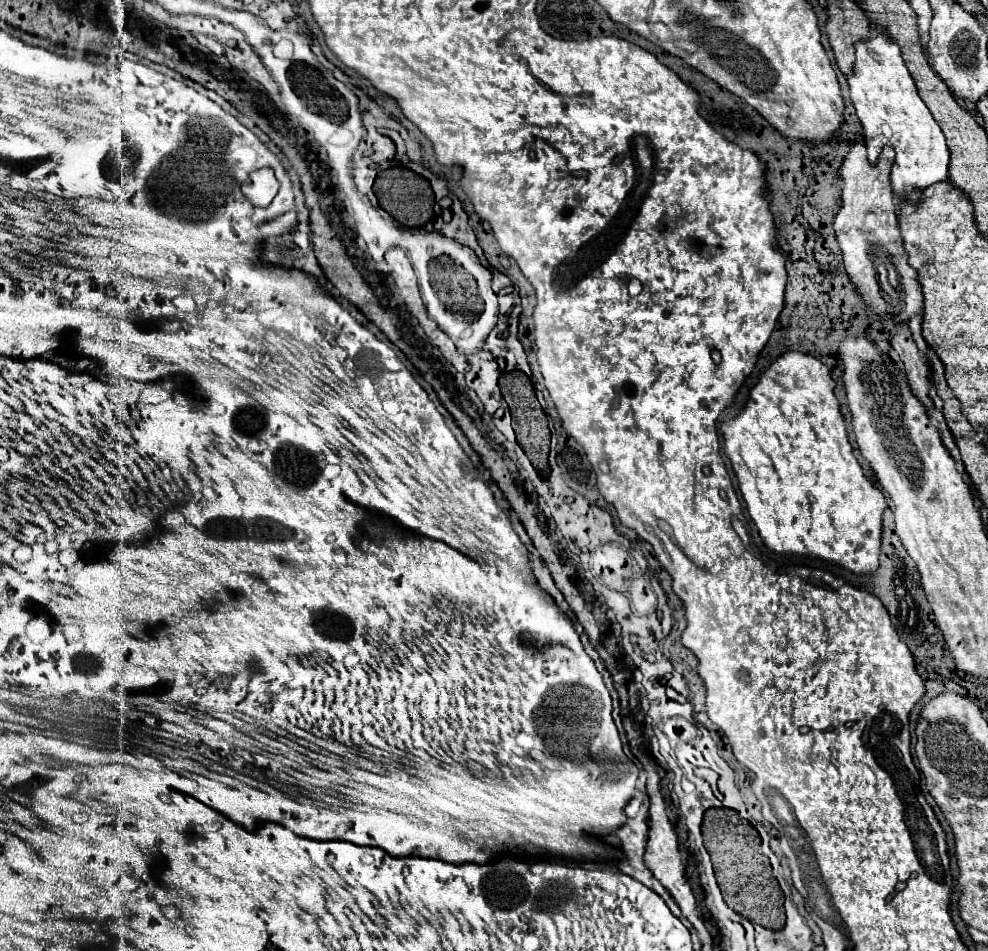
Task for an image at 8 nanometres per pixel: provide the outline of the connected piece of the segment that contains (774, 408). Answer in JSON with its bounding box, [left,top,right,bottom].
[722,351,886,575]

